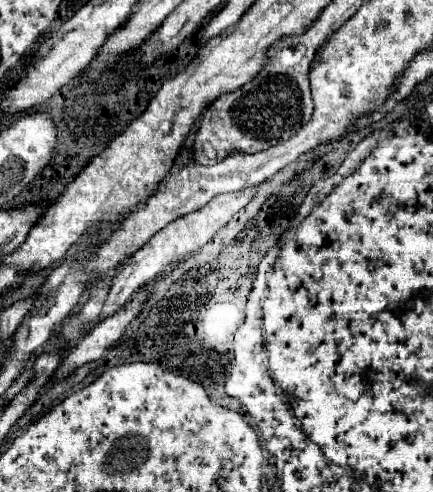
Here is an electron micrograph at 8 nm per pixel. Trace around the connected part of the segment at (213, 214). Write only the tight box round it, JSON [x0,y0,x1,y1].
[102,186,258,318]

